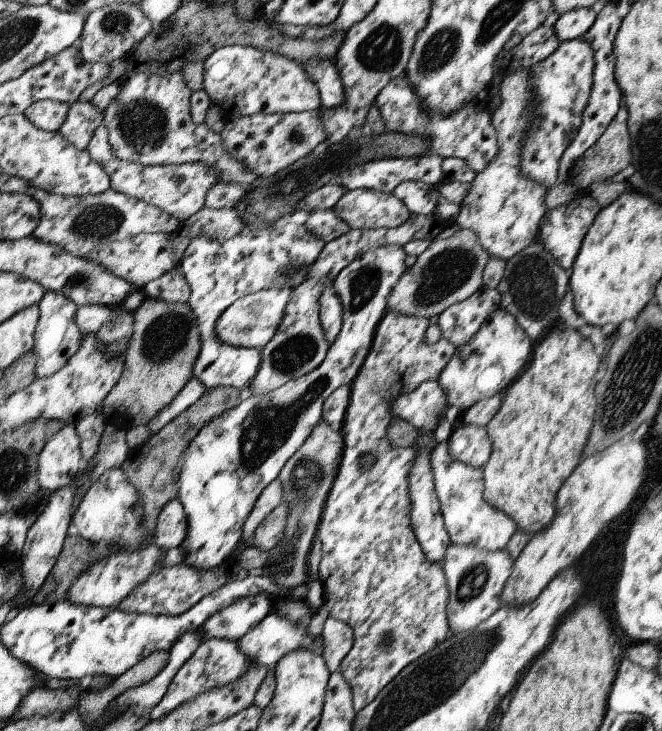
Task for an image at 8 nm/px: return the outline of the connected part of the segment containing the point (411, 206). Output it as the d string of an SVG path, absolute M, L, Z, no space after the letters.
M423 181L404 182L396 186L393 194L414 215L430 215L436 211L437 193L434 185L428 185Z

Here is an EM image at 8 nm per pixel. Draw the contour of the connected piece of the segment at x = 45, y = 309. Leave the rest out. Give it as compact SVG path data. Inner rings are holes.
M46 290L44 297L38 304L38 308L40 320L38 320L38 325L36 326L33 347L36 358L36 377L47 378L66 366L66 362L80 348L80 342L82 342L84 335L78 330L78 326L74 322L74 314L76 314L78 307L68 297Z

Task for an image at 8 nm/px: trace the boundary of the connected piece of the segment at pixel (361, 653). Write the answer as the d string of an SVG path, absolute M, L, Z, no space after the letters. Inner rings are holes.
M386 312L382 318L382 321L376 328L376 333L370 346L370 352L364 360L364 364L360 368L358 375L351 383L351 396L349 406L344 416L344 423L341 429L341 435L344 440L344 451L342 452L342 459L336 479L334 480L332 489L326 498L324 504L324 511L322 512L322 519L317 531L317 536L320 537L322 542L322 560L320 561L320 568L318 568L319 580L324 582L324 603L328 606L330 612L329 617L336 618L345 624L348 624L349 628L352 628L354 645L350 648L350 652L344 656L342 662L340 662L340 674L344 676L344 680L348 682L350 690L352 690L352 702L354 712L358 713L362 708L366 708L368 704L372 703L372 700L381 694L381 691L388 685L396 676L408 666L408 664L414 663L416 658L424 656L426 652L430 652L432 648L436 648L438 644L445 642L450 636L448 630L448 616L446 616L446 604L448 604L448 586L446 586L446 576L444 576L444 570L442 570L442 564L436 562L428 562L422 547L418 543L416 536L414 535L414 528L412 528L412 502L410 502L410 470L412 470L412 464L418 456L418 452L414 448L406 447L394 447L388 440L388 426L392 424L392 412L390 412L390 402L400 396L400 394L410 394L414 392L420 384L426 382L426 380L437 381L440 378L440 372L446 368L446 364L450 362L452 356L455 355L455 348L452 344L443 337L436 342L436 344L428 344L424 341L424 334L430 326L430 320L428 318L418 318L418 316L405 316L404 314L398 314L398 312ZM366 455L374 455L375 461L368 471L362 471L362 464L360 459Z

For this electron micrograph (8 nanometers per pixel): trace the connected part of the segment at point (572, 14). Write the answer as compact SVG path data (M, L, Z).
M581 7L560 15L552 28L560 41L583 39L594 25L596 16L592 7Z

